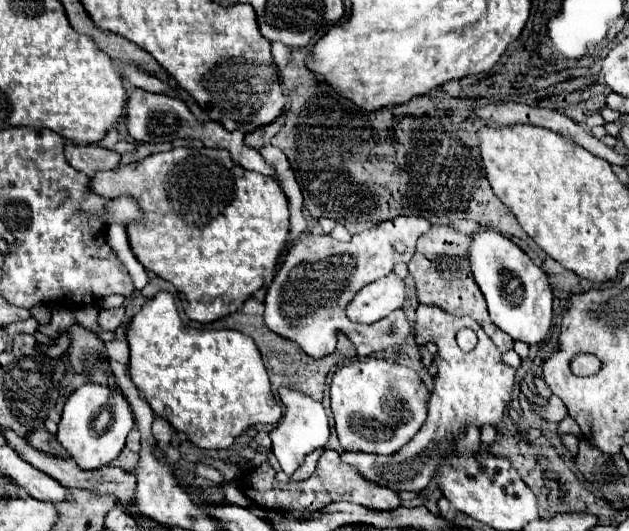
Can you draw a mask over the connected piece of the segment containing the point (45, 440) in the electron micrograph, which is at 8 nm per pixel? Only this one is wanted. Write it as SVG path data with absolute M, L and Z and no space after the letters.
M45 428L41 430L35 430L33 434L27 436L27 442L35 448L35 450L41 450L45 454L51 454L51 456L57 456L57 458L67 458L67 450L63 450L63 446L59 446L59 442L55 440L55 436L51 436Z

